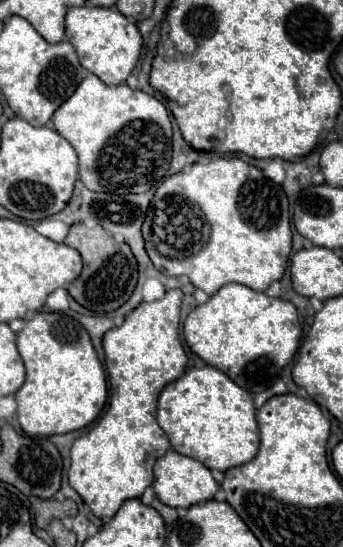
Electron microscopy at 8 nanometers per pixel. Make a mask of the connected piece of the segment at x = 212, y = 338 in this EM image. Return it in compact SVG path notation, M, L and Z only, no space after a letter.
M244 284L222 286L206 304L196 306L186 316L183 330L184 342L194 354L252 394L270 388L280 378L282 368L297 353L302 336L298 312L292 302L270 298Z

